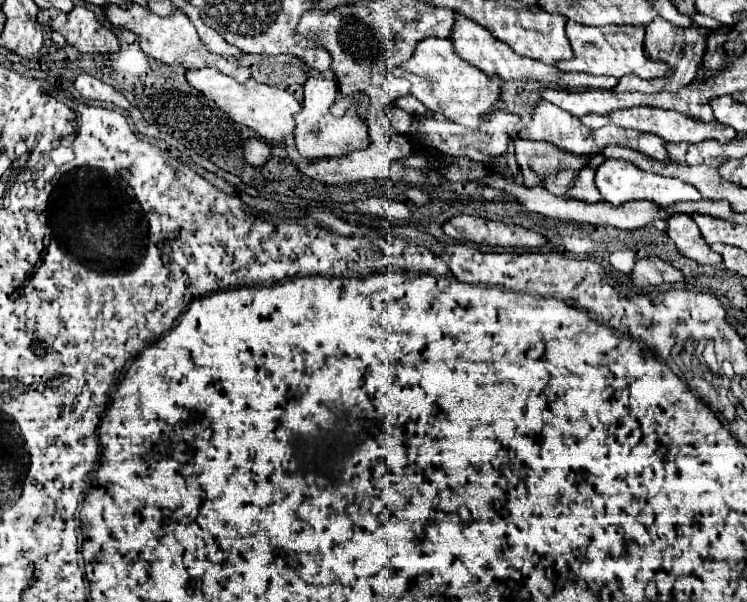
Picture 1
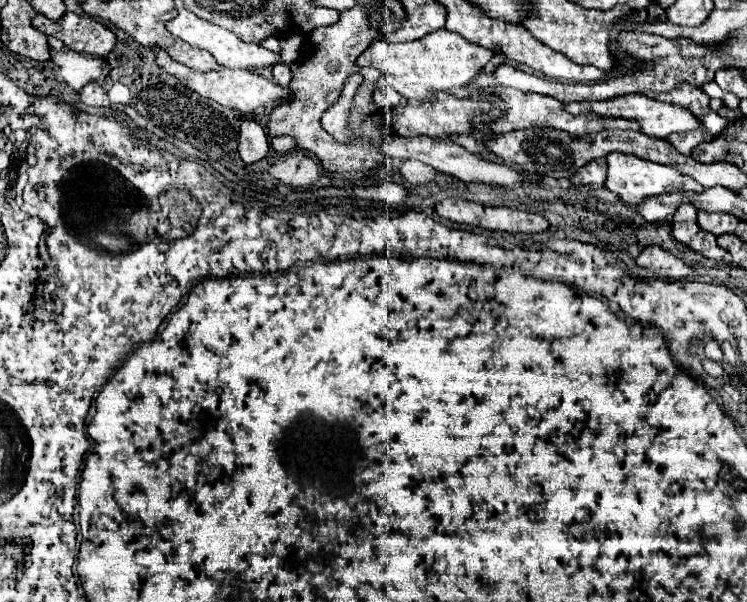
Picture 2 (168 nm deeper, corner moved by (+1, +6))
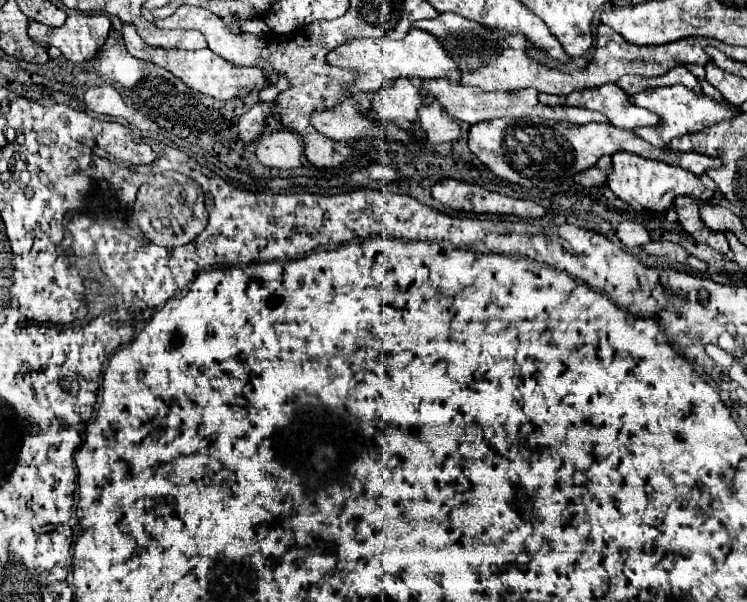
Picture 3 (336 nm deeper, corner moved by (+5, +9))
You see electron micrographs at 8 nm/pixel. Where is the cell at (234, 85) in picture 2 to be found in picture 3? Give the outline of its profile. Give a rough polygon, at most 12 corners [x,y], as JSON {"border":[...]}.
{"border":[[124,25],[134,57],[168,69],[190,89],[234,99],[262,89],[260,69],[234,67],[210,49],[154,49]]}

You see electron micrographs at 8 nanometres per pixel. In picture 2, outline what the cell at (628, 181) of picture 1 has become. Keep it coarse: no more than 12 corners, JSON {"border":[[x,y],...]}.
{"border":[[608,156],[606,188],[626,204],[704,186],[672,166]]}

